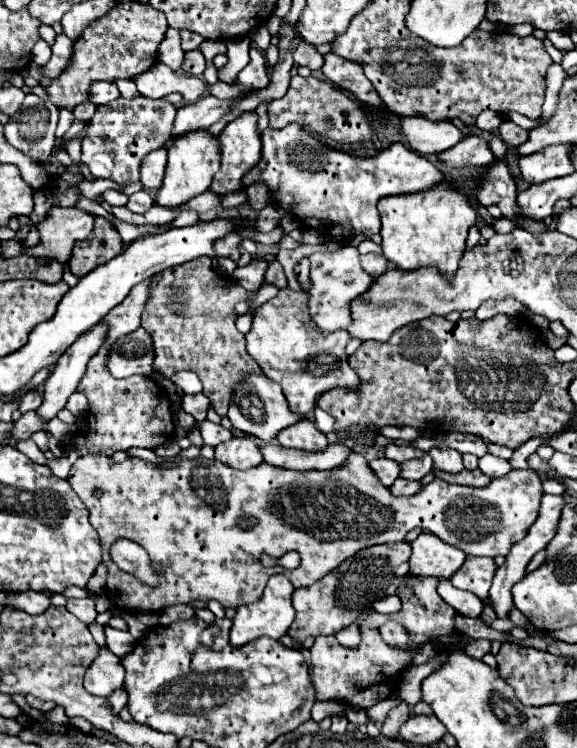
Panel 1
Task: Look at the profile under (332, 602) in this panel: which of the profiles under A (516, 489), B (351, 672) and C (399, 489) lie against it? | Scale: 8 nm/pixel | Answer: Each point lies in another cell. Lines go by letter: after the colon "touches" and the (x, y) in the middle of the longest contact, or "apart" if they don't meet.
A: touches (348, 559)
B: touches (324, 635)
C: apart

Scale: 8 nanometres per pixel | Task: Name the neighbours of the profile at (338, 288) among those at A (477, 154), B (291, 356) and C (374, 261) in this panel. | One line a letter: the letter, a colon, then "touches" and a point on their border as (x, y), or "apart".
A: apart
B: touches (309, 312)
C: touches (363, 268)

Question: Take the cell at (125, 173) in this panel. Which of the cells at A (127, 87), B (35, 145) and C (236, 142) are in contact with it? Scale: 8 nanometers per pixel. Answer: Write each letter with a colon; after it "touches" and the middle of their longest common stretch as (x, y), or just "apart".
A: touches (129, 97)
B: apart
C: apart

